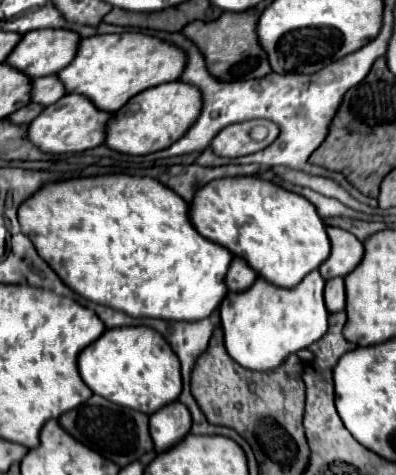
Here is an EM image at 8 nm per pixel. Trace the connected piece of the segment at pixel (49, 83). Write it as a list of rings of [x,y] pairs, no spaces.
[[[56,74],[32,80],[32,102],[50,106],[50,104],[58,102],[64,94],[66,94],[64,84],[60,82],[60,78]]]

